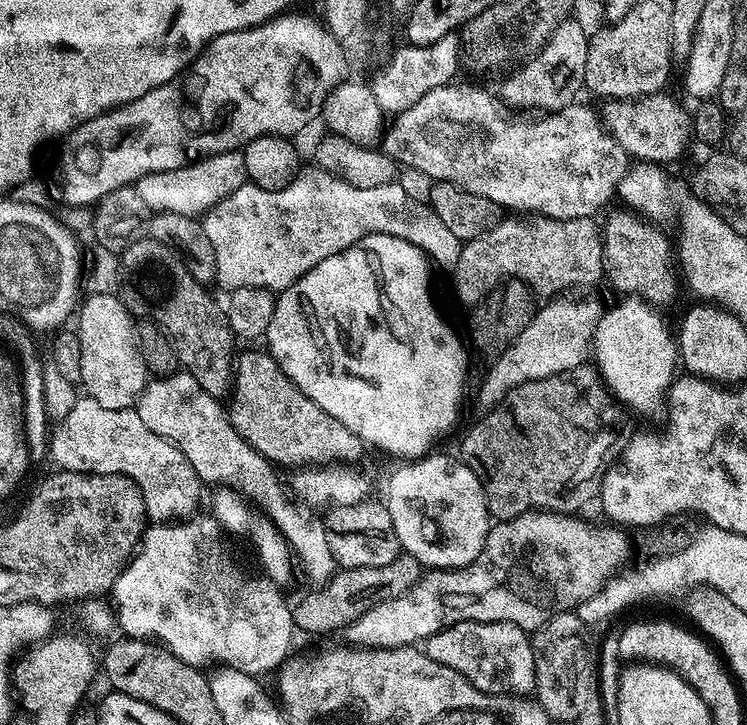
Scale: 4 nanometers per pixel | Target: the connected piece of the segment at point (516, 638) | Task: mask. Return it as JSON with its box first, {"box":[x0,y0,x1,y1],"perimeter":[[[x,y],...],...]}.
{"box":[422,621,536,698],"perimeter":[[[464,621],[423,641],[422,651],[434,662],[458,670],[480,692],[497,698],[524,698],[536,687],[534,650],[529,633],[510,621]]]}

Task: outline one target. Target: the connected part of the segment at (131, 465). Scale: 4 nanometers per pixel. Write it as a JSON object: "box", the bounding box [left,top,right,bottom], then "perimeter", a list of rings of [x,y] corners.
{"box":[50,398,202,522],"perimeter":[[[78,398],[74,402],[74,408],[70,410],[70,414],[66,414],[50,432],[50,460],[56,463],[57,469],[66,472],[93,472],[94,474],[120,474],[126,478],[130,478],[135,482],[142,498],[144,499],[144,511],[147,519],[152,522],[172,522],[177,518],[188,518],[197,511],[196,503],[200,500],[200,488],[202,482],[198,478],[198,474],[194,470],[194,466],[190,466],[190,462],[182,454],[182,450],[178,450],[170,441],[164,440],[158,434],[154,434],[154,430],[150,430],[146,426],[146,422],[142,422],[142,418],[138,418],[138,414],[132,408],[123,408],[122,410],[106,410],[106,406],[98,406],[98,402],[94,402],[91,398]]]}

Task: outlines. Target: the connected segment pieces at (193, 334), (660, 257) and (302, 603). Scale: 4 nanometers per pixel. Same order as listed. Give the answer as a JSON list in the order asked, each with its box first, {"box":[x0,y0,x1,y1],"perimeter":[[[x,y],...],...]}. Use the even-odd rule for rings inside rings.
[{"box":[118,238,235,396],"perimeter":[[[151,238],[136,240],[119,255],[118,295],[131,315],[138,320],[151,320],[168,337],[175,350],[179,367],[188,372],[202,390],[211,396],[227,395],[233,373],[232,346],[235,339],[228,324],[227,313],[210,296],[205,285],[200,284],[188,268],[183,256],[173,246]]]},{"box":[602,210,678,306],"perimeter":[[[632,210],[624,211],[610,213],[602,223],[603,275],[618,291],[624,292],[620,294],[635,294],[653,306],[668,304],[676,296],[676,276],[678,280],[673,249],[672,252],[668,249],[667,238],[652,225],[651,219]]]},{"box":[292,554,422,636],"perimeter":[[[402,554],[381,568],[346,568],[337,571],[327,584],[317,587],[316,592],[294,604],[292,619],[295,627],[304,632],[313,632],[316,636],[324,636],[327,632],[339,633],[347,624],[354,622],[366,610],[378,606],[378,602],[398,598],[406,594],[422,575],[422,567],[410,555]]]}]

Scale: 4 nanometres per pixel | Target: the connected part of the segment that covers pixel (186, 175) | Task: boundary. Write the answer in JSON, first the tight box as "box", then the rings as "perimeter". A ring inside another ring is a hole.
{"box":[136,149,247,217],"perimeter":[[[236,149],[227,151],[226,154],[208,156],[178,170],[146,175],[137,181],[136,187],[149,211],[199,217],[232,194],[234,190],[240,189],[247,180],[244,153]]]}

